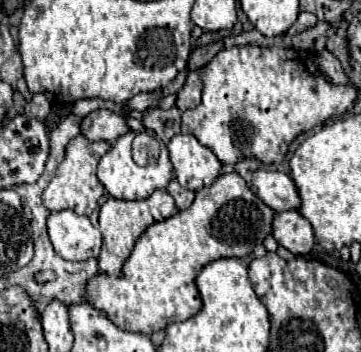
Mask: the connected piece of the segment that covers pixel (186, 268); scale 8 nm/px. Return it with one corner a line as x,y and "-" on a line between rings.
238,173
220,175
210,187
196,191
196,199
190,209
178,211
174,217
154,223
142,233
142,237
134,245
130,259
124,263
120,277
100,273
98,277
90,279
86,287
86,301
104,311
116,327
132,333
152,335
160,329
166,329
174,321
186,321
202,309
202,297
198,295
198,287
194,287
194,275
198,275
198,271
202,271
206,263
212,263
216,259
250,255
252,249
272,233
272,219
274,211
246,185
246,181

